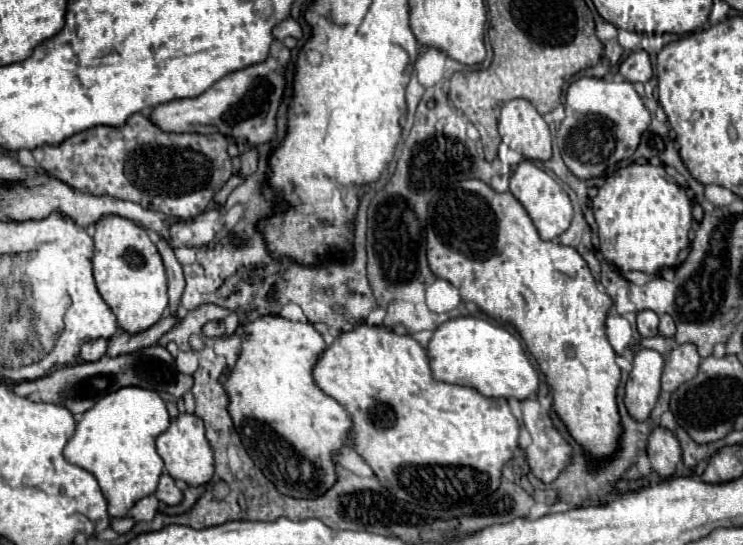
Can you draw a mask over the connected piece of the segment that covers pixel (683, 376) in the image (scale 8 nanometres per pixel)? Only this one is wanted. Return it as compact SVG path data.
M693 344L675 346L663 368L663 376L661 376L663 392L671 394L673 390L677 390L677 386L681 386L681 382L689 382L689 378L697 374L699 364L701 358Z

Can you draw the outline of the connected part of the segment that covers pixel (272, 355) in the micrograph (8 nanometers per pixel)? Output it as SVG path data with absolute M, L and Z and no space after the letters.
M273 314L257 316L244 324L246 331L235 366L223 378L223 388L229 396L229 416L235 430L261 472L277 486L281 494L293 498L317 498L335 484L333 452L347 440L351 418L347 410L327 396L311 376L311 368L319 354L325 350L321 334L307 322L291 322Z

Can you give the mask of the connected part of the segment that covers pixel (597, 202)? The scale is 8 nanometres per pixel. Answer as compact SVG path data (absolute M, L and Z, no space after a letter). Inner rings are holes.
M629 164L605 179L593 198L593 214L597 220L599 250L603 258L621 272L639 270L657 274L663 266L673 266L677 254L689 244L693 224L691 204L683 186L679 186L663 166Z

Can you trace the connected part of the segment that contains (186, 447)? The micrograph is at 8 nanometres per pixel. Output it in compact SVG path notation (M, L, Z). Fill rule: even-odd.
M179 414L177 420L171 422L167 432L157 436L157 454L165 462L165 470L175 478L183 480L189 486L203 486L213 478L213 448L205 436L205 424L201 422L199 416L191 414Z

